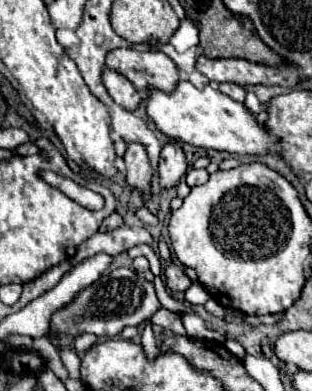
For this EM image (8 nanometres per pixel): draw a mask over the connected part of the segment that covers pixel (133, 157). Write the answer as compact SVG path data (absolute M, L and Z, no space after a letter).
M130 142L124 154L124 162L126 162L128 184L146 190L152 180L152 166L148 162L148 154L144 146L140 146L140 142Z

